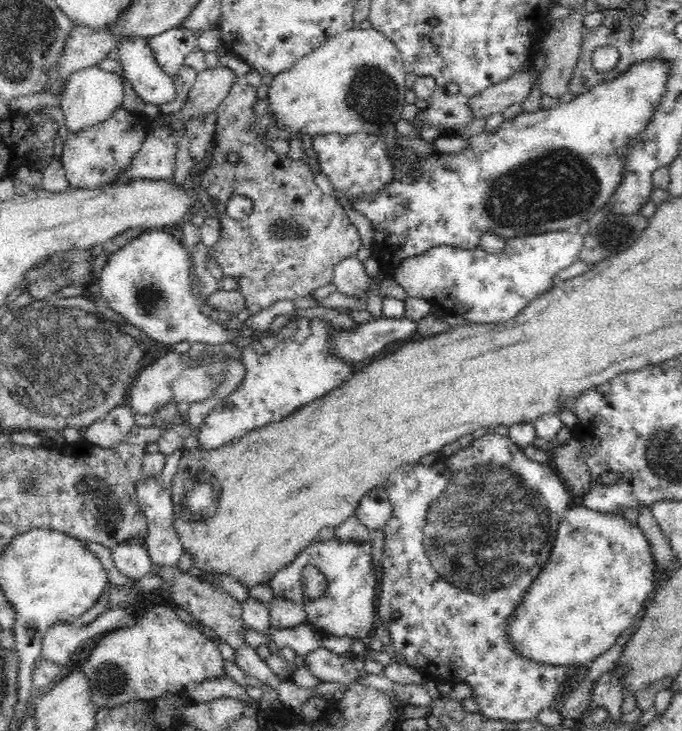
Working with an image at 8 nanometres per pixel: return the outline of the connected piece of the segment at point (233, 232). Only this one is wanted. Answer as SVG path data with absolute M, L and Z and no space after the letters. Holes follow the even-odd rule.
M237 77L227 97L215 110L217 123L212 146L213 159L200 181L200 186L215 202L221 225L220 240L209 251L210 257L224 276L237 280L239 290L245 296L249 316L270 308L278 300L295 301L299 296L312 295L317 288L332 283L338 264L350 256L356 256L362 246L358 230L350 222L346 210L335 198L327 196L316 186L308 163L276 153L266 146L266 136L260 139L259 135L250 131L250 124L258 121L259 117L252 110L257 101L256 88L249 85L244 77ZM228 154L238 154L239 160L231 164ZM236 195L245 196L254 203L252 214L242 220L234 220L226 212L228 202Z

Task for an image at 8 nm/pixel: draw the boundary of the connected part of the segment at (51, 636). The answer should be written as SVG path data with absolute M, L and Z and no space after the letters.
M54 623L44 635L40 658L56 665L57 669L64 669L66 662L82 642L74 623Z

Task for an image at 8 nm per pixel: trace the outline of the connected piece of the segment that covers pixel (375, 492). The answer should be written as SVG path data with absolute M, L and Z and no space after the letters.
M384 486L369 490L360 501L355 517L370 530L384 528L392 516L392 503Z

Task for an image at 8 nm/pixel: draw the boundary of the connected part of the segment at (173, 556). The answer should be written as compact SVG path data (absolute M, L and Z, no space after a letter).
M176 451L167 455L163 472L156 477L145 477L144 480L138 482L136 496L147 518L148 536L145 538L147 551L151 556L153 565L156 566L172 566L176 565L182 552L183 544L176 532L174 522L174 503L172 500L172 480L176 476L178 464L182 460L183 451Z

